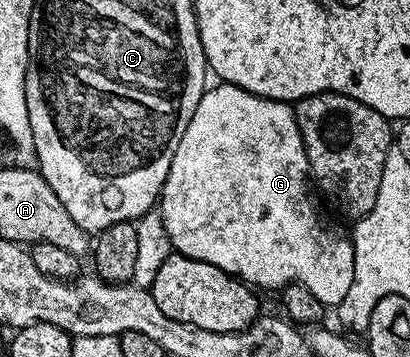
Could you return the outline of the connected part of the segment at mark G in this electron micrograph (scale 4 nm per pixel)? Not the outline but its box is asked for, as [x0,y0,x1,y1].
[157,84,354,308]

